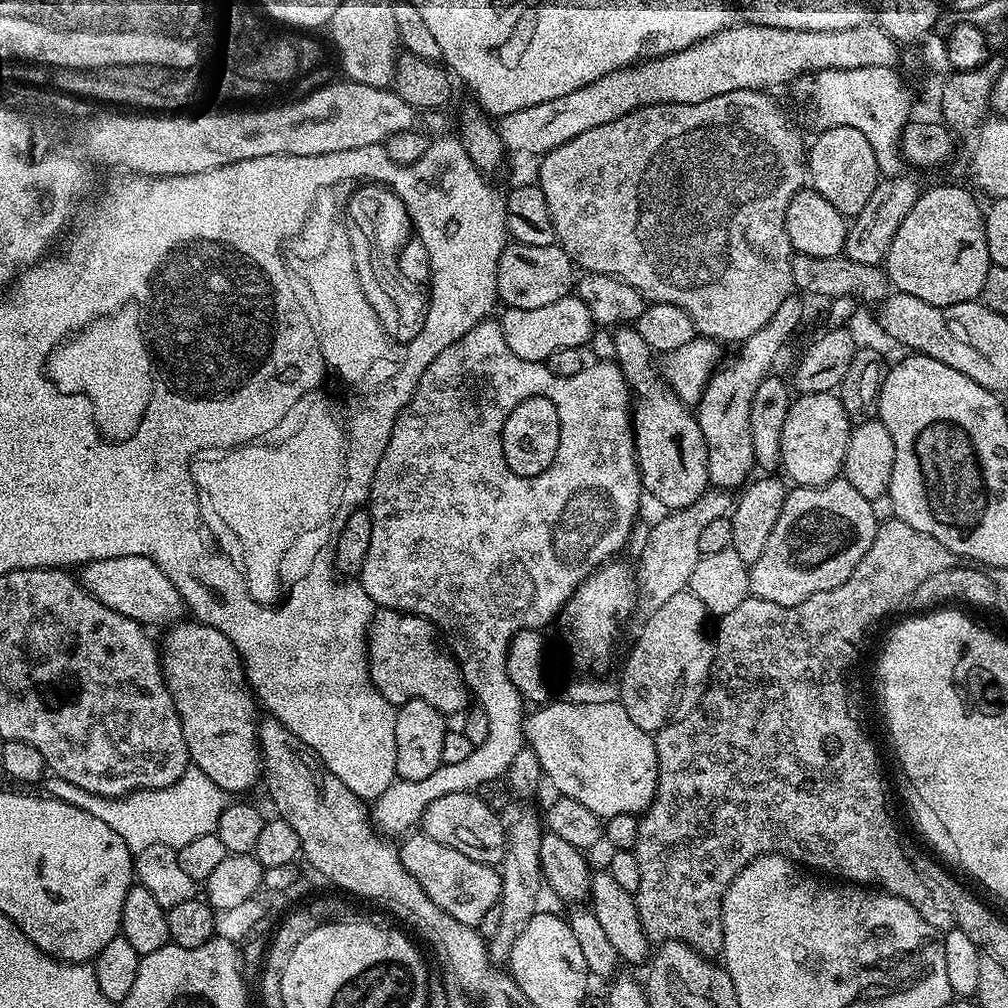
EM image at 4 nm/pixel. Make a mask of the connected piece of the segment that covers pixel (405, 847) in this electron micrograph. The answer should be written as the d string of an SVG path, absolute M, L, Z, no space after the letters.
M412 834L405 840L408 841L399 845L402 866L406 866L406 870L416 879L418 886L422 886L422 890L426 890L430 902L434 902L434 906L446 910L446 914L450 914L450 918L458 918L458 922L463 924L479 926L482 917L499 905L500 872L493 865L474 862L474 858L466 858L466 854L453 850L450 846L442 846L442 842L434 842L434 838L423 834Z

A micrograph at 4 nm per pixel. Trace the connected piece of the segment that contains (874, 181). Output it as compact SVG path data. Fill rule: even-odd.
M836 126L823 129L816 141L811 141L806 152L806 163L808 165L807 179L811 187L834 210L841 212L845 218L855 218L860 211L870 202L870 194L882 179L878 158L874 158L874 150L870 142L866 142L866 134L861 134L850 126Z

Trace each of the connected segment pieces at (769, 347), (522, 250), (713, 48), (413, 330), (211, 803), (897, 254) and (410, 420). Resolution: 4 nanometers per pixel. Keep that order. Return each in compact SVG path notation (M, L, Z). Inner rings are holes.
M793 294L778 306L778 314L770 318L770 322L758 334L750 334L739 345L736 357L732 361L725 363L716 369L710 381L704 388L704 394L700 399L698 411L696 412L696 421L700 424L702 438L706 438L706 450L708 451L708 482L716 490L735 490L743 489L744 485L749 483L753 475L752 468L757 467L754 458L754 442L750 442L750 402L754 402L754 390L766 379L773 371L772 363L776 360L776 355L784 348L784 343L796 332L796 327L804 320L804 304L798 298L799 295Z
M509 243L504 249L498 264L498 300L501 305L518 310L538 310L538 306L550 306L550 302L558 302L558 298L569 295L574 288L574 265L567 252L559 243L550 246L526 246Z
M746 22L722 30L686 50L678 50L669 56L661 56L659 60L646 60L630 68L606 74L598 82L592 82L582 90L574 90L574 94L566 94L566 98L554 98L550 102L526 106L514 114L499 117L500 137L509 153L521 152L524 156L540 158L544 153L552 152L558 146L578 138L578 134L586 134L586 130L594 130L594 126L606 126L606 122L614 122L614 118L622 118L634 110L645 108L647 104L693 104L706 102L718 94L730 94L734 90L776 90L772 88L780 88L783 84L791 85L800 76L827 68L896 68L899 65L900 51L902 48L898 41L872 22L854 30L825 32L799 32Z
M361 184L347 197L346 200L346 218L348 222L352 222L362 228L365 237L369 238L370 246L375 253L375 259L382 262L384 260L385 268L382 268L383 288L390 296L390 304L393 315L393 325L384 328L385 334L400 346L408 345L411 340L418 338L422 326L428 317L428 301L430 299L429 293L420 284L415 284L410 277L404 273L404 268L400 264L396 264L395 256L403 250L408 244L408 239L411 241L414 236L414 229L412 227L412 219L408 216L408 211L403 202L398 198L398 194L392 191L391 188L385 188L382 184Z
M189 766L169 788L143 788L131 792L129 796L99 796L82 790L82 786L74 786L66 782L66 778L49 775L42 784L43 791L55 800L66 802L70 806L78 806L78 810L86 810L86 814L94 814L126 846L133 854L146 850L146 846L170 846L181 848L186 842L194 842L194 838L202 838L216 831L218 818L222 818L222 810L230 803L229 793L223 792L202 770Z
M940 184L929 192L928 189L921 191L910 214L902 218L902 226L898 226L898 234L894 234L894 242L890 242L886 261L889 285L895 291L914 294L914 298L930 302L930 306L954 306L958 302L977 299L982 282L986 282L986 274L993 265L990 246L986 246L985 215L982 204L980 208L979 202L956 184Z
M495 319L483 320L470 334L464 334L430 366L426 368L426 374L418 382L410 402L400 411L397 416L390 442L384 451L384 457L378 462L378 470L372 479L372 489L368 495L366 511L370 514L372 525L370 526L370 550L366 550L366 562L362 562L362 570L358 577L358 583L370 594L370 598L377 606L382 608L393 608L396 612L422 616L425 620L431 620L433 625L442 633L443 639L448 639L447 647L451 655L460 666L460 673L464 676L464 682L468 691L474 697L475 703L484 709L486 714L486 742L475 745L470 755L463 762L450 762L441 764L440 769L419 782L397 779L391 784L381 796L374 801L370 808L370 816L375 827L385 837L396 838L399 832L408 834L419 825L422 814L430 802L438 798L446 798L446 794L462 794L463 792L476 792L483 784L496 780L507 773L508 767L514 760L514 756L526 744L525 741L525 717L526 701L524 696L514 686L514 682L508 680L508 645L519 632L527 628L543 629L552 619L559 617L564 611L564 603L573 596L576 588L584 579L591 576L597 568L609 563L613 558L621 555L624 543L632 536L632 527L636 524L636 515L640 512L640 496L642 497L642 485L640 483L640 467L636 464L636 438L632 431L632 414L630 411L630 389L623 370L615 362L609 364L589 363L578 374L570 378L562 378L554 374L548 368L547 363L539 360L527 360L518 358L510 346L506 346L506 338L502 334L499 323ZM531 396L545 396L557 407L560 419L560 441L558 442L557 456L544 473L536 477L519 477L510 470L503 458L502 432L503 424L507 416L520 402Z

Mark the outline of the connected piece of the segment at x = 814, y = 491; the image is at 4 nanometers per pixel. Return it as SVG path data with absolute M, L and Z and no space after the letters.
M837 478L817 488L793 487L762 558L750 565L751 595L778 602L778 606L798 606L810 594L842 586L870 550L877 527L872 501L862 498L846 479Z

